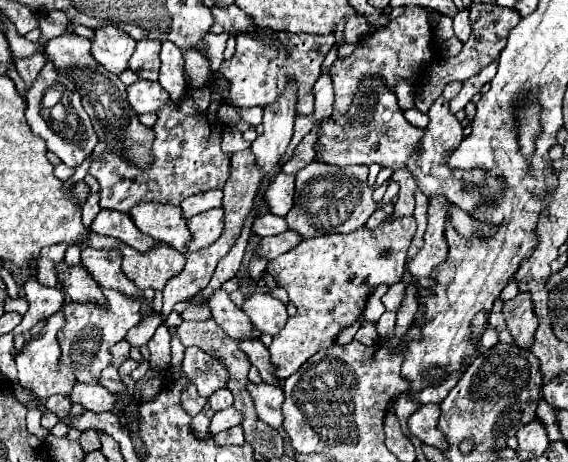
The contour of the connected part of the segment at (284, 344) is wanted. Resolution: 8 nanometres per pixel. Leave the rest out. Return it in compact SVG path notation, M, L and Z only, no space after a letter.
M405 216L405 218L397 218L393 222L383 222L373 230L363 226L359 230L349 232L349 234L327 234L327 236L311 238L311 240L307 238L307 240L301 240L293 250L289 250L289 252L281 254L279 258L267 262L265 272L271 274L277 280L277 284L287 290L289 300L297 308L297 314L287 320L285 330L281 330L281 334L273 336L273 344L269 346L271 364L275 366L273 376L277 380L289 378L289 374L295 374L301 368L301 364L307 358L311 358L315 352L335 344L335 336L345 326L357 322L357 318L361 316L373 288L377 288L379 284L391 286L393 282L401 280L407 250L409 250L411 238L415 234L415 228L417 228L415 218Z

